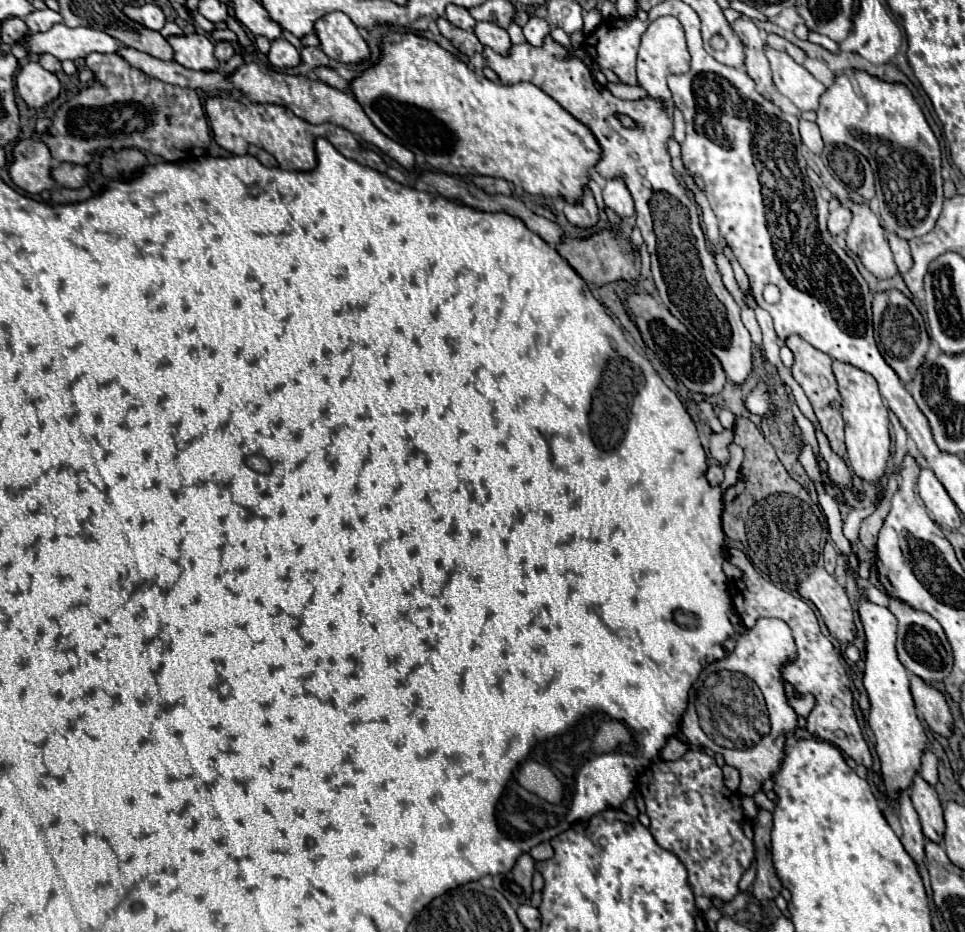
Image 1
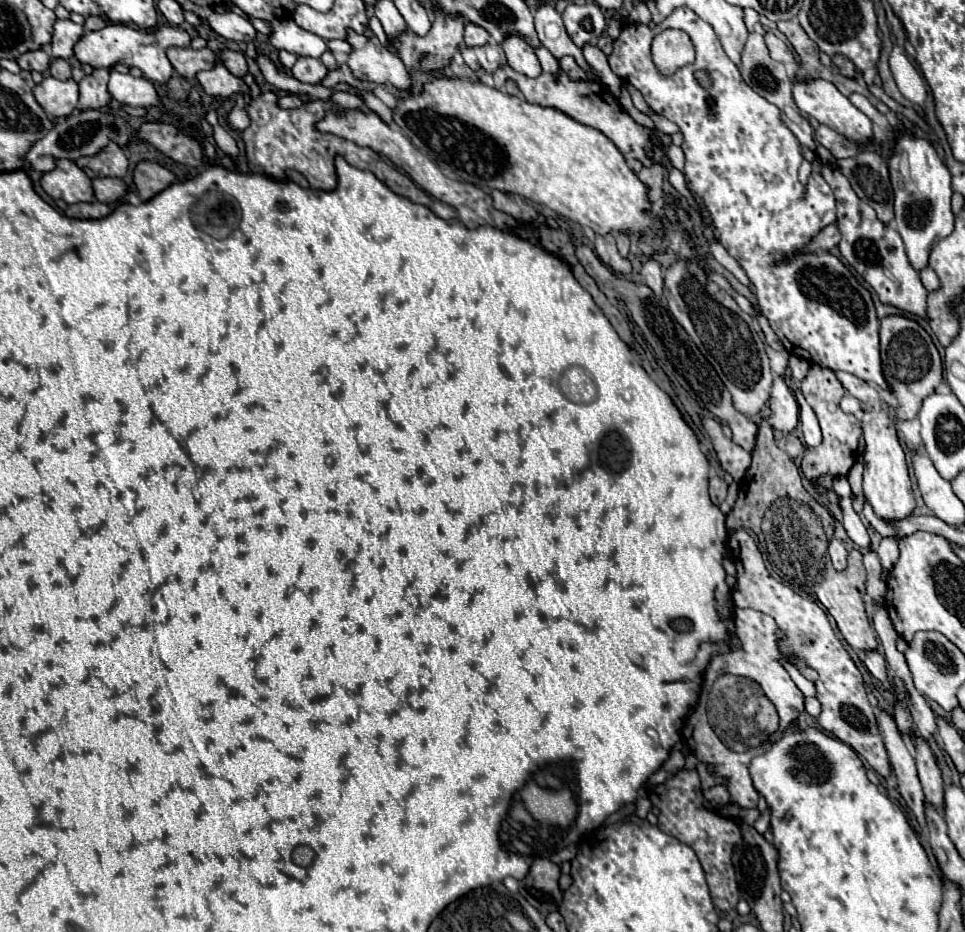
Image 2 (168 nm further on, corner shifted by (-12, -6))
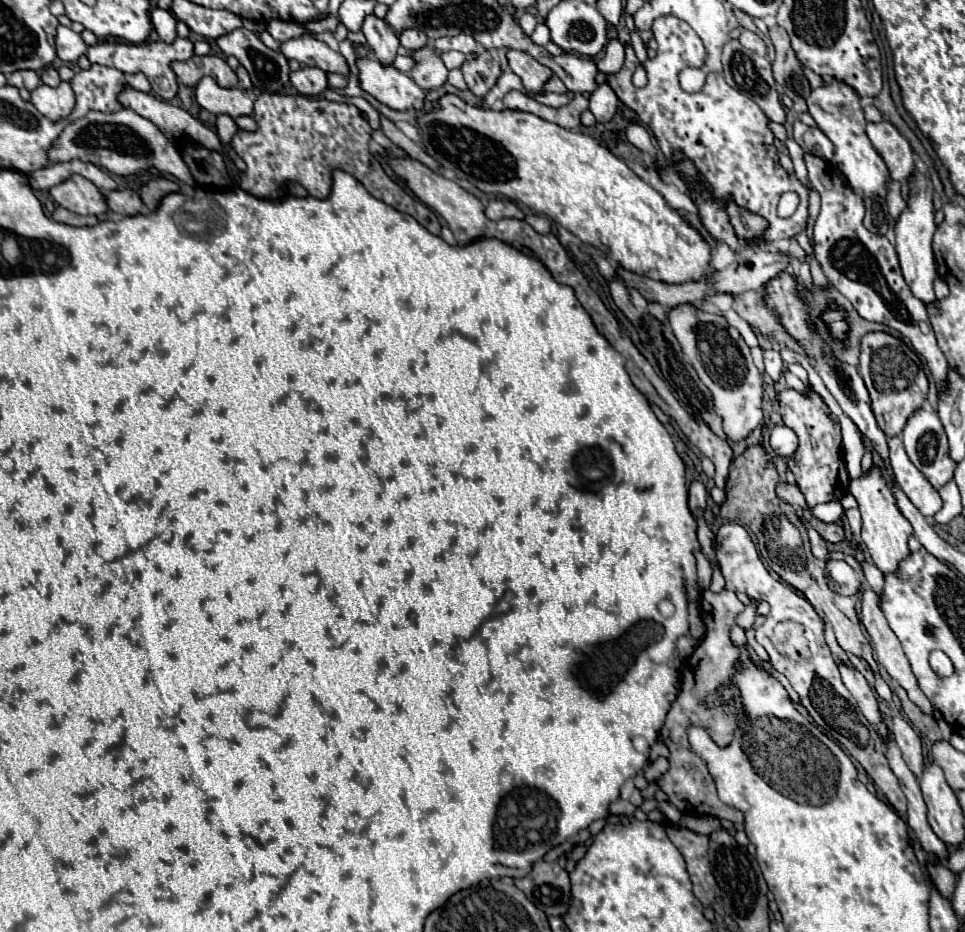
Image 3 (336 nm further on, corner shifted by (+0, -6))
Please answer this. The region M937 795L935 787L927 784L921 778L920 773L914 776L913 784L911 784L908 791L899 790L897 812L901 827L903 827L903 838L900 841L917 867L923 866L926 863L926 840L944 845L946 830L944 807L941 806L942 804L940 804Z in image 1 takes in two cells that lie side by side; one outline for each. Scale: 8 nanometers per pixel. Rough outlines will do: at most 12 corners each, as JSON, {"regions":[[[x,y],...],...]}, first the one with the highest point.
{"regions":[[[914,776],[909,797],[926,840],[944,845],[945,817],[935,787]],[[899,790],[901,844],[917,867],[926,863],[926,839],[908,791]]]}

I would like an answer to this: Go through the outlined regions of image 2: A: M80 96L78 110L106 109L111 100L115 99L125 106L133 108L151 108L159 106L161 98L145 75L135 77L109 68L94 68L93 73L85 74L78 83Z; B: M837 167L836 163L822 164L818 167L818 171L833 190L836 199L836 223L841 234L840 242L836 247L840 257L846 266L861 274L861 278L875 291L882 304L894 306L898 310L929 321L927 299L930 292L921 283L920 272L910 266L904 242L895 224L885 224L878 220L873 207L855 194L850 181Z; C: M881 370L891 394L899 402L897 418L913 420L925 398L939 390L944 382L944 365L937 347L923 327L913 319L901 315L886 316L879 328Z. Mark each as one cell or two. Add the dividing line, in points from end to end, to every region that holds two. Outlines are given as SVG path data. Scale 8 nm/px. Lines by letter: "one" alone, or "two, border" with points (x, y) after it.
A: two, border (111, 71), (107, 81), (107, 89), (114, 98)
B: one
C: one

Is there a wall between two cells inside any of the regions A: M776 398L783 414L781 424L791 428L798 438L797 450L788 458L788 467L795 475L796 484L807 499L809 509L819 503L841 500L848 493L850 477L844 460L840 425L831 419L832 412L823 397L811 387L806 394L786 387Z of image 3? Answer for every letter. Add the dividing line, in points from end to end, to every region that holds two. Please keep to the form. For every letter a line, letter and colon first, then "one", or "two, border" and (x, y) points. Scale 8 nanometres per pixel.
A: one

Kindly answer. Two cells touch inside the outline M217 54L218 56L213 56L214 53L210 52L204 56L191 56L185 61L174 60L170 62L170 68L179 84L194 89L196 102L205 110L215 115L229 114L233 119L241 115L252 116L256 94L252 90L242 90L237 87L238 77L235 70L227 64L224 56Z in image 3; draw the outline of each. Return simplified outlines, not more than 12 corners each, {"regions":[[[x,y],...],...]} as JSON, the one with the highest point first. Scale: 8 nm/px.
{"regions":[[[210,52],[170,62],[176,80],[191,89],[202,76],[219,86],[238,85],[224,56]],[[211,76],[194,87],[200,107],[233,119],[253,115],[252,90],[224,88]]]}

